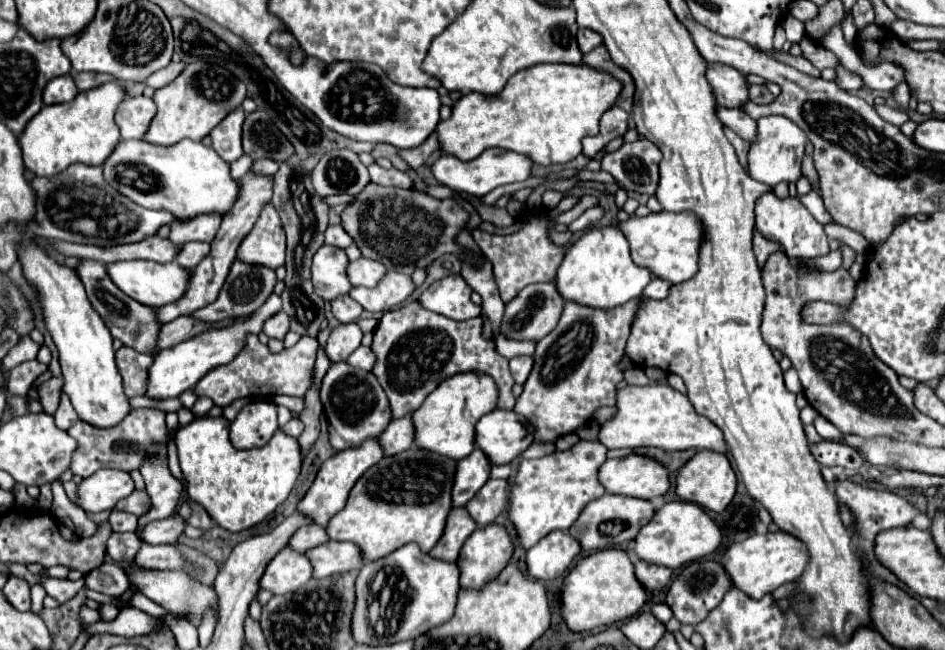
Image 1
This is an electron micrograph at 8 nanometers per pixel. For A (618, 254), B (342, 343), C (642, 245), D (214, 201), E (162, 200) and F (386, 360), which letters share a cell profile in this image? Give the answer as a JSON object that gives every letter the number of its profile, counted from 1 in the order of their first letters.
{"A":1,"B":2,"C":3,"D":4,"E":4,"F":5}

